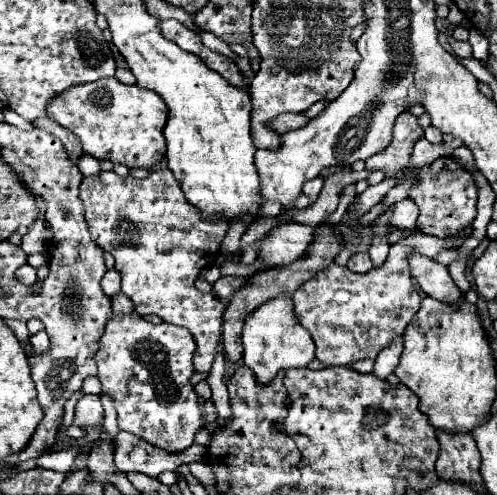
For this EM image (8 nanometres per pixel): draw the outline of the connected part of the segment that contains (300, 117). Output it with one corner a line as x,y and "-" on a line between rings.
282,114
282,116
276,116
274,120
270,120
270,128
274,128
274,132
286,134
290,130
302,128
306,122
308,122
308,118
304,114

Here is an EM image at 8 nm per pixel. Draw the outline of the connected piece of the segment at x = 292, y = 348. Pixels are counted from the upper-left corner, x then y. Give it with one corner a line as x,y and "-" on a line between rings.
280,296
276,300
262,304
262,308
258,308
246,318
242,342
244,342
244,364
254,372
254,376
258,378
258,384
262,386
270,384
280,370
306,368
316,358
314,340
298,324
294,316
294,304
286,296

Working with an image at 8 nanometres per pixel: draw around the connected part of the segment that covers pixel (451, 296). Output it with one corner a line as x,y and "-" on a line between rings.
412,254
410,272
426,296
434,296
434,300
442,300
442,302
454,304
454,306
462,304
464,294
456,288
446,266
434,262
432,258

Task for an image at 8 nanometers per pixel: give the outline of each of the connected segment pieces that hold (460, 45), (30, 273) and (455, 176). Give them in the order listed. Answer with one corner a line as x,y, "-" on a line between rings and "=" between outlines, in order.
448,38
448,42
450,42
450,46
452,46
452,50
454,50
456,56
472,58
472,46
470,46
470,42
458,42
458,40
452,40
452,38
=
24,264
22,268
18,268
18,280
22,280
22,284
32,286
36,282
36,270
30,264
=
442,157
420,166
416,170
416,184
414,190
410,190
410,198
420,208
418,214
418,232
430,234
430,236
458,236
466,228
472,228
472,222
476,218
476,202
478,192
472,174
466,174
462,164
456,164
452,157

